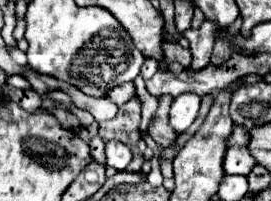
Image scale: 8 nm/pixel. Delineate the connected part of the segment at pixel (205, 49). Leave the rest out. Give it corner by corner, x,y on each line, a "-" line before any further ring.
205,21
199,29
189,29
183,33
185,39
189,41
189,49
193,53
193,61
185,69
187,73
195,75
199,69
209,65
213,43
215,43
215,29
217,29
217,25
213,21

